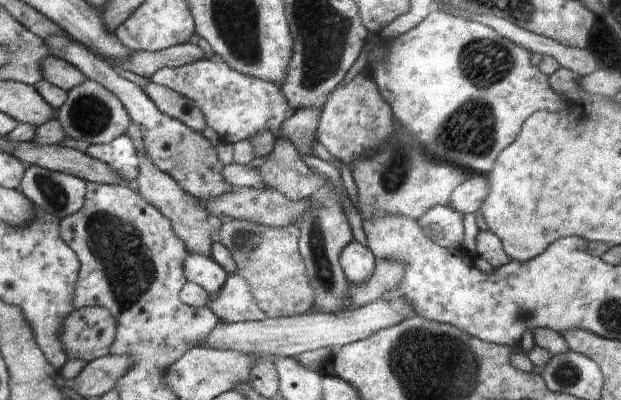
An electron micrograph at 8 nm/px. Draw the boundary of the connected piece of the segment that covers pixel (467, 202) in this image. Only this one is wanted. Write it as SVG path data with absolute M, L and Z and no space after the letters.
M469 175L462 185L458 185L450 193L450 207L463 216L476 214L482 206L482 201L488 195L488 181L486 176Z

